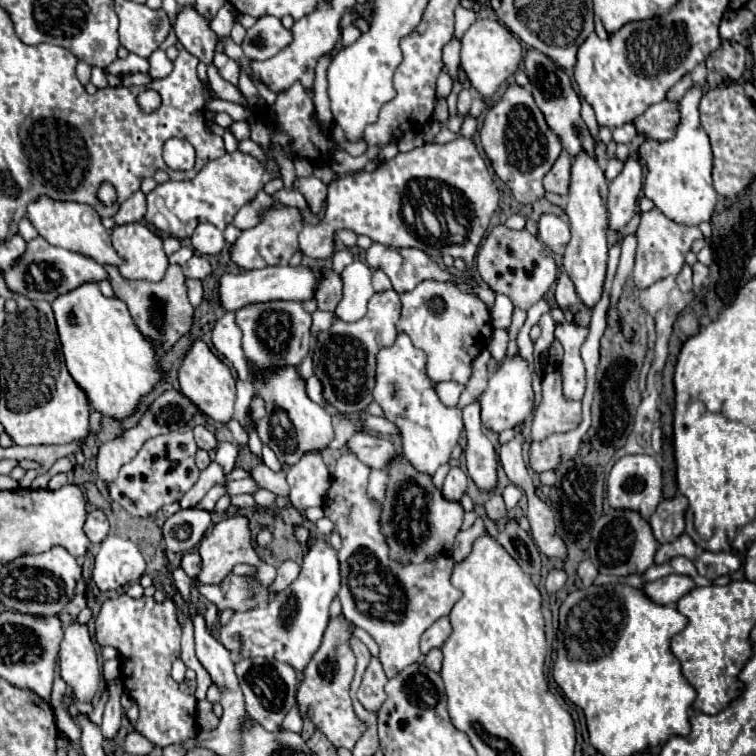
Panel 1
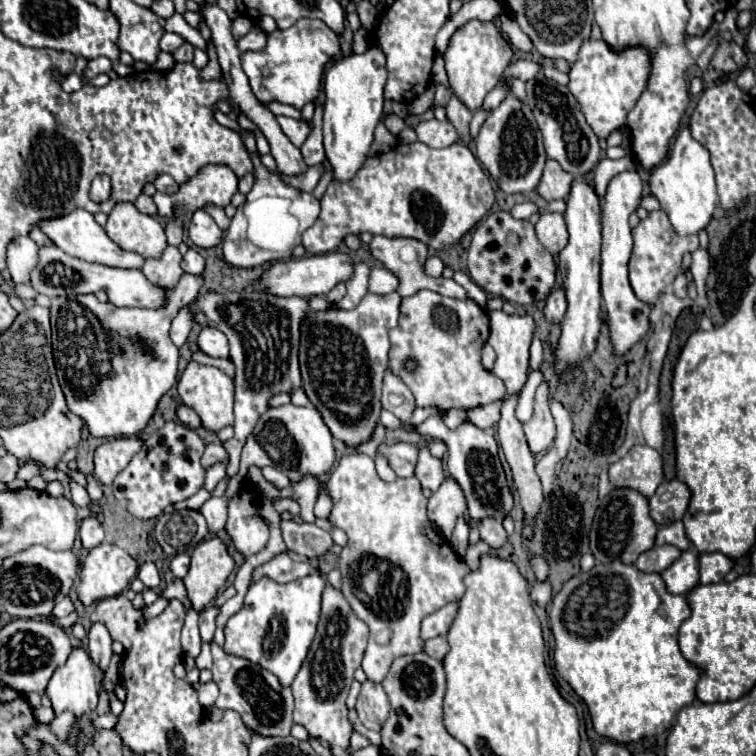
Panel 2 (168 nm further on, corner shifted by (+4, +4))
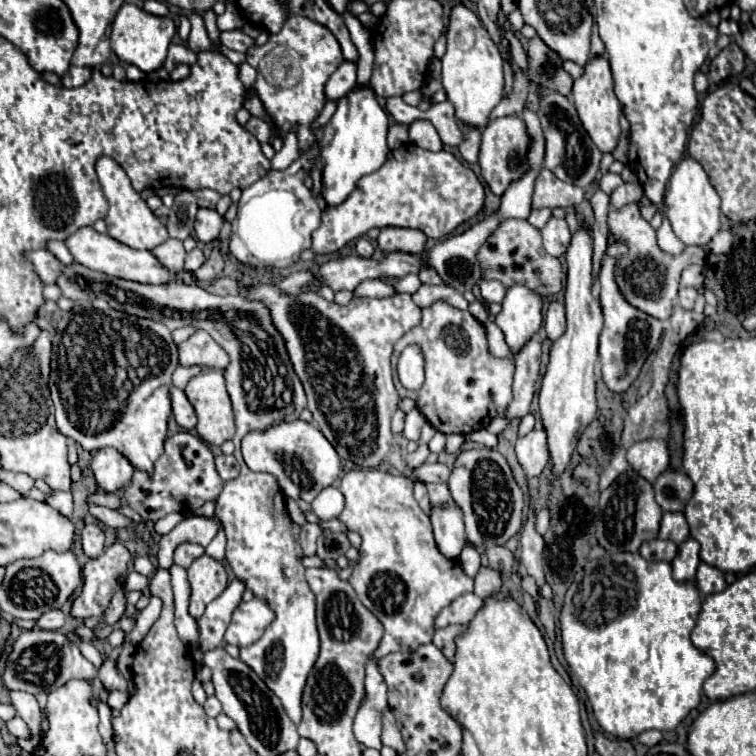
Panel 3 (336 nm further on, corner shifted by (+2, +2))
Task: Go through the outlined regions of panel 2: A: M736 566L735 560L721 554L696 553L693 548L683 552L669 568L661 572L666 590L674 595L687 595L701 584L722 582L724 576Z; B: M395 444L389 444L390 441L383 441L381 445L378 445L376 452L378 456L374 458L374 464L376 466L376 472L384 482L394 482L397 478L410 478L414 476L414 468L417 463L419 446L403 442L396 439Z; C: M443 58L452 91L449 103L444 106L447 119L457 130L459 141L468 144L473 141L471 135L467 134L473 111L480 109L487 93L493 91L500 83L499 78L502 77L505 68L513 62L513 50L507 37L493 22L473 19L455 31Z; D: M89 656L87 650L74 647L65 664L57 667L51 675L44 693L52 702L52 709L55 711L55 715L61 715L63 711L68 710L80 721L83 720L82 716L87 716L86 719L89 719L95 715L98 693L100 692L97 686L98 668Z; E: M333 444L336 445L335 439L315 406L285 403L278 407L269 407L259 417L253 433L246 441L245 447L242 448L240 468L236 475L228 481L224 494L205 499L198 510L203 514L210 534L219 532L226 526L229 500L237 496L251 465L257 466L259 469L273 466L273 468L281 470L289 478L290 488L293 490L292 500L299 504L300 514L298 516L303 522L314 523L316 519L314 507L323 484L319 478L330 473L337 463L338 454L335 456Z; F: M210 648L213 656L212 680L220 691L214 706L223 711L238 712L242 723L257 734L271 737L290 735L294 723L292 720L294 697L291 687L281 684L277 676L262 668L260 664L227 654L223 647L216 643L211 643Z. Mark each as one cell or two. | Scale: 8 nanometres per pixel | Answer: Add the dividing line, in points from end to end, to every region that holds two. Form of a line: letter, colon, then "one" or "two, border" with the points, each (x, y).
A: two, border (697, 554), (698, 579), (700, 582)
B: two, border (378, 455), (381, 454), (384, 457), (398, 477)
C: two, border (452, 93), (462, 101), (472, 111)
D: one
E: two, border (319, 477), (306, 472), (299, 479), (290, 481)
F: one

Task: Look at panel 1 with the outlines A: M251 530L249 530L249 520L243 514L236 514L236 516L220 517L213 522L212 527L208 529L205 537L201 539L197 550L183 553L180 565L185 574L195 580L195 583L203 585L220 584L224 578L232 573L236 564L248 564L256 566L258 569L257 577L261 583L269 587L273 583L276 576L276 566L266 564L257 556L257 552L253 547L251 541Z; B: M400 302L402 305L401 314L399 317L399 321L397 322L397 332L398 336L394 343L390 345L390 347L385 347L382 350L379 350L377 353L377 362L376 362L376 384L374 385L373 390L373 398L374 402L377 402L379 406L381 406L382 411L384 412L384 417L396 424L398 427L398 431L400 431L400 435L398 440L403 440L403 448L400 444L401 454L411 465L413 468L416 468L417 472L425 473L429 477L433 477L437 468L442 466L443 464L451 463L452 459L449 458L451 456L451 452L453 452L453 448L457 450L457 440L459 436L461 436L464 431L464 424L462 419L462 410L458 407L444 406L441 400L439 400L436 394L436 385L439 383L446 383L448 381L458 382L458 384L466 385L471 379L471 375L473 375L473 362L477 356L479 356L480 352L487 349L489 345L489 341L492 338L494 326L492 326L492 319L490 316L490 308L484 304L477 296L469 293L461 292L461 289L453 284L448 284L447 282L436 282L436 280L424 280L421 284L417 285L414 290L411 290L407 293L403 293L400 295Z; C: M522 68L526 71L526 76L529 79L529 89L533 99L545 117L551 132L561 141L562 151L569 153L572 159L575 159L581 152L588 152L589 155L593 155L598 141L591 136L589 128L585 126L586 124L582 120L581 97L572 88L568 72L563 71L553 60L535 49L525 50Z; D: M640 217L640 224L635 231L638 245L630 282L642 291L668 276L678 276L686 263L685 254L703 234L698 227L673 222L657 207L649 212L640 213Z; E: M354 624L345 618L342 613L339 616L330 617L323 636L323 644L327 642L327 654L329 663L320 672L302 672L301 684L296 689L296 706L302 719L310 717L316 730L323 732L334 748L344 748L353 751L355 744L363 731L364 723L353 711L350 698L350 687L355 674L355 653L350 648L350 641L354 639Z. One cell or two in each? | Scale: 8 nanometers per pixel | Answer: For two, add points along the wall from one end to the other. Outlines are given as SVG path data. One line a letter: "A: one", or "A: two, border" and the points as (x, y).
A: two, border (197, 550), (200, 556), (200, 570), (195, 579)
B: two, border (398, 334), (403, 332), (425, 354), (426, 375), (436, 384)
C: one
D: one
E: one

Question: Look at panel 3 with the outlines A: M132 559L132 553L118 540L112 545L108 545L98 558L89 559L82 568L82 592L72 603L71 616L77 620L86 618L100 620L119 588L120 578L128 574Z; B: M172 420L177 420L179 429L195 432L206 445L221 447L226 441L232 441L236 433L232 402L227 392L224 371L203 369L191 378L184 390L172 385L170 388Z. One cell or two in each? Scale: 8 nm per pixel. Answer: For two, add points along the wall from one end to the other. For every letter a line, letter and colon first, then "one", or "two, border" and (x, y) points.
A: one
B: two, border (184, 390), (186, 398), (192, 405), (196, 415), (193, 431)

